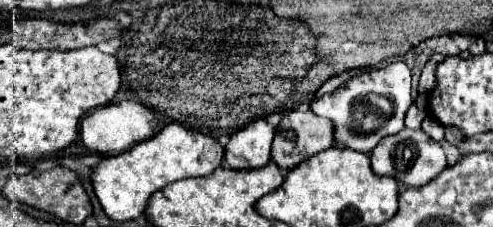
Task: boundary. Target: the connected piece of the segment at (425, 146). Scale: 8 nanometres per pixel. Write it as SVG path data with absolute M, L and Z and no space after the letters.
M404 128L402 132L388 136L370 152L370 162L372 162L372 172L378 176L390 176L398 182L398 186L404 188L418 188L434 180L444 168L446 168L446 154L444 148L430 140L422 130L410 130Z

